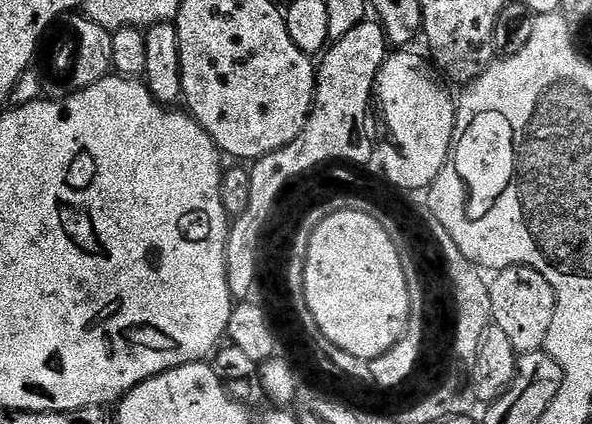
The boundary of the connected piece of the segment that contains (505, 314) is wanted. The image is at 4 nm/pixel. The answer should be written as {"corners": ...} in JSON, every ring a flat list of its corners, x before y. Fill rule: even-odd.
{"corners":[[508,266,506,270,496,271,489,282,489,295,493,313,492,325,498,326,511,339,511,348,515,348,518,356,545,348,547,332,551,328,551,320,555,317,555,292,538,270,530,266]]}

